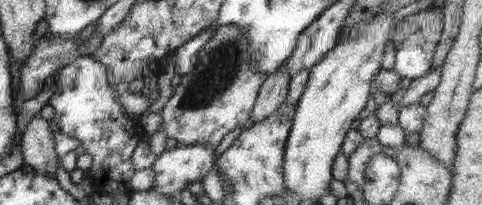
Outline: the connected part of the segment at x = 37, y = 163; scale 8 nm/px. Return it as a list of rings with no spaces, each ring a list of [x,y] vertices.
[[[40,114],[35,116],[24,129],[20,144],[25,165],[28,165],[33,172],[40,175],[55,177],[54,172],[56,172],[56,166],[58,166],[59,155],[55,151],[53,132],[48,120],[42,118]]]

